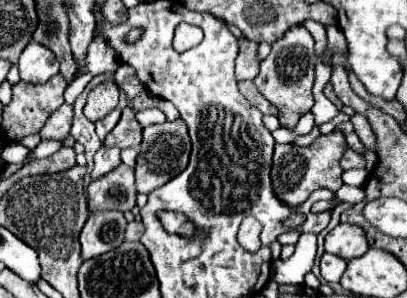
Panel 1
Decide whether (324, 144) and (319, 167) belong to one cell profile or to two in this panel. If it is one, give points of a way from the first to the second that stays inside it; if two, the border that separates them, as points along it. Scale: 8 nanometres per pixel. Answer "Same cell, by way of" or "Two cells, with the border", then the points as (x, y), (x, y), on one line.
Same cell, by way of (328, 156)

